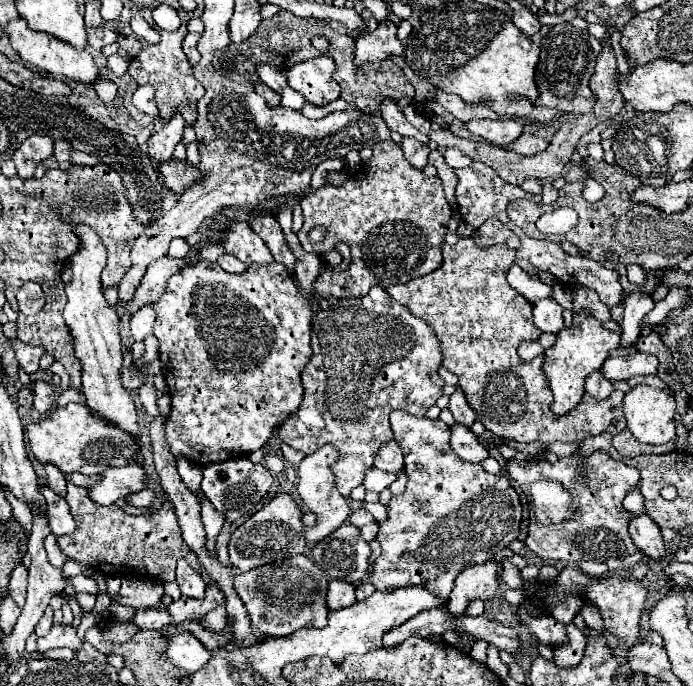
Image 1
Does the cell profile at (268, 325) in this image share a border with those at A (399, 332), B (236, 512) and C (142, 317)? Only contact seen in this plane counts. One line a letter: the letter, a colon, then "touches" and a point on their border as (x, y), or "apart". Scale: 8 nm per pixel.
A: touches (300, 377)
B: touches (223, 461)
C: touches (154, 319)

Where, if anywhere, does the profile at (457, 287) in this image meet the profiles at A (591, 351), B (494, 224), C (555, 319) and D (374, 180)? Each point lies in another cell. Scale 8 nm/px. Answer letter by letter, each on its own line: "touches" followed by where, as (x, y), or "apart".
A: touches (552, 393)
B: touches (491, 246)
C: touches (533, 320)
D: touches (422, 275)

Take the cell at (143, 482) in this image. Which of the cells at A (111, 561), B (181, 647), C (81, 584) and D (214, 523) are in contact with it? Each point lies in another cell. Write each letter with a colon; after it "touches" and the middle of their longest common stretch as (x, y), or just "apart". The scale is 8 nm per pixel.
A: touches (96, 501)
B: apart
C: apart
D: apart

